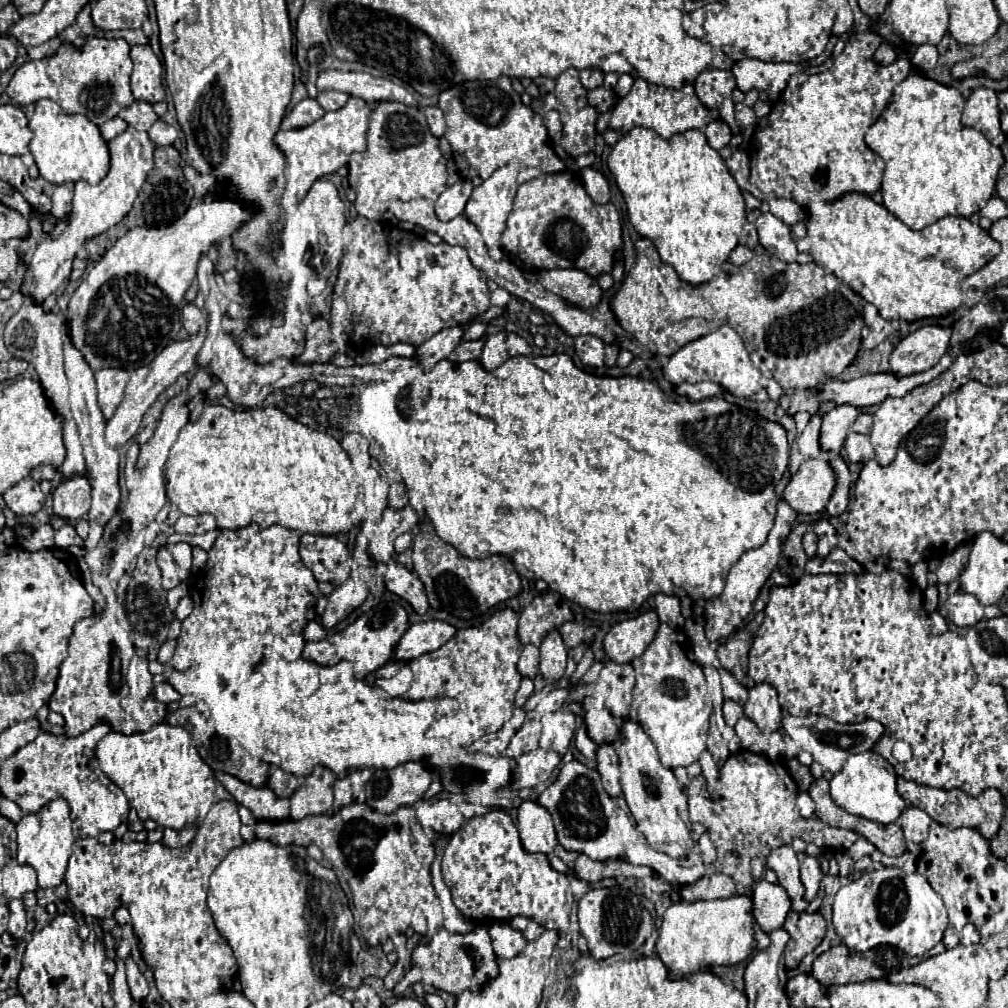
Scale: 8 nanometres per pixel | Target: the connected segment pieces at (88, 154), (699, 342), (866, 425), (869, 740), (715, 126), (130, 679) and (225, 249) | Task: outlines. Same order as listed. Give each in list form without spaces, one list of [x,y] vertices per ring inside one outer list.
[[[41,100],[35,104],[35,112],[29,118],[29,130],[33,134],[29,152],[35,160],[39,176],[51,184],[69,184],[85,180],[97,184],[109,170],[107,146],[99,136],[99,130],[79,114],[65,114],[55,102]]]
[[[721,326],[693,342],[687,342],[679,352],[669,358],[663,374],[675,386],[681,382],[709,380],[733,396],[751,396],[763,388],[761,372],[753,366],[743,338],[731,326]]]
[[[859,414],[859,418],[857,418],[855,424],[851,426],[851,432],[869,434],[869,432],[871,432],[871,426],[873,426],[873,416],[871,416],[871,414]]]
[[[785,714],[781,720],[781,734],[795,740],[801,750],[807,750],[815,762],[823,766],[823,770],[837,774],[841,766],[845,764],[845,758],[849,754],[867,752],[875,746],[875,742],[883,736],[883,726],[871,720],[859,722],[859,724],[837,724],[825,716],[791,716]]]
[[[711,122],[705,130],[703,130],[703,134],[705,134],[705,138],[707,138],[707,142],[709,142],[709,146],[713,148],[713,150],[721,150],[721,148],[725,148],[729,142],[731,142],[731,130],[729,130],[729,126],[727,124],[723,124],[723,122]]]
[[[133,656],[125,674],[125,682],[131,690],[131,698],[135,702],[145,700],[151,694],[151,674],[147,670],[147,660],[143,656]]]
[[[221,238],[221,242],[219,242],[219,256],[217,256],[217,266],[215,266],[215,270],[219,272],[219,274],[223,274],[225,270],[229,270],[229,268],[233,268],[233,264],[235,264],[235,254],[233,254],[233,250],[231,250],[231,240],[227,238]]]

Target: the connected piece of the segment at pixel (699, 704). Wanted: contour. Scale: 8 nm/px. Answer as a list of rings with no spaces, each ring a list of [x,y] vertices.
[[[661,624],[645,654],[631,662],[637,672],[637,682],[633,688],[629,720],[645,730],[657,748],[661,764],[669,770],[679,766],[687,768],[699,760],[705,750],[711,714],[711,692],[687,638],[683,631]]]

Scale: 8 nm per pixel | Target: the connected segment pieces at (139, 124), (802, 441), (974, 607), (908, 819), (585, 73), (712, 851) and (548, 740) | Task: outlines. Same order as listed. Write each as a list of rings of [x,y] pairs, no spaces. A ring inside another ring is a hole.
[[[133,102],[129,108],[121,110],[119,118],[135,130],[149,130],[151,124],[157,122],[157,114],[153,112],[153,106],[147,102]]]
[[[811,416],[811,422],[799,436],[799,450],[805,458],[823,454],[823,450],[819,446],[819,426],[821,426],[821,416]]]
[[[955,592],[947,602],[947,610],[953,626],[975,626],[983,618],[983,606],[979,600],[965,592]]]
[[[907,806],[901,814],[901,818],[897,820],[897,824],[901,826],[903,830],[903,836],[907,842],[913,842],[913,844],[919,844],[927,838],[929,834],[929,826],[931,826],[931,818],[919,810],[919,808],[913,808],[913,806]]]
[[[581,70],[579,80],[581,80],[581,86],[585,86],[585,90],[595,90],[603,84],[603,72],[599,72],[599,70]]]
[[[704,833],[698,840],[698,847],[703,852],[703,859],[707,865],[713,865],[716,857],[717,850],[712,843],[708,833]]]
[[[557,710],[541,716],[541,724],[543,732],[539,738],[539,746],[543,750],[553,750],[563,756],[575,735],[576,716],[569,710]]]

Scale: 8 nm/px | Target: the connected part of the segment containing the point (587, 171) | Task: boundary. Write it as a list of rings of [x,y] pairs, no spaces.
[[[583,168],[581,170],[581,182],[585,186],[585,192],[591,196],[593,202],[597,204],[605,204],[609,200],[609,188],[605,184],[605,180],[601,178],[601,174],[597,174],[591,168]]]

